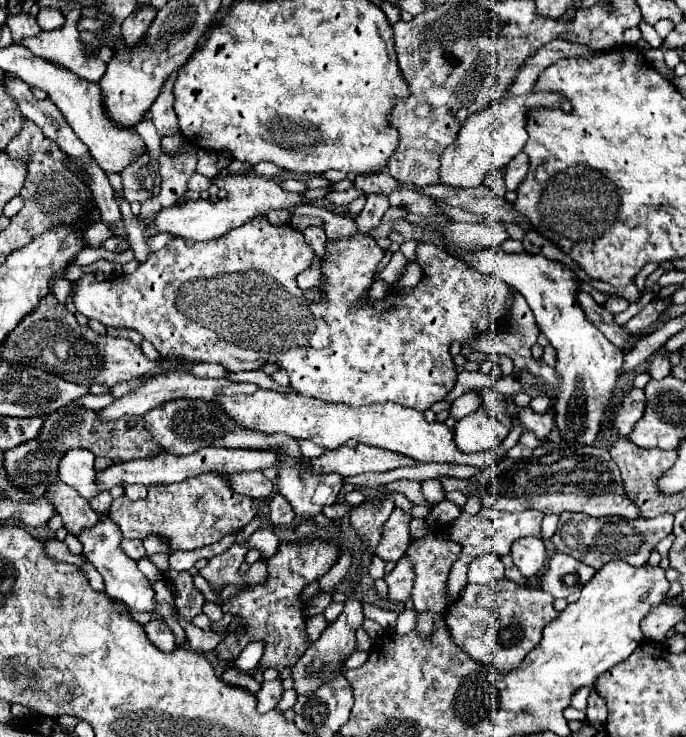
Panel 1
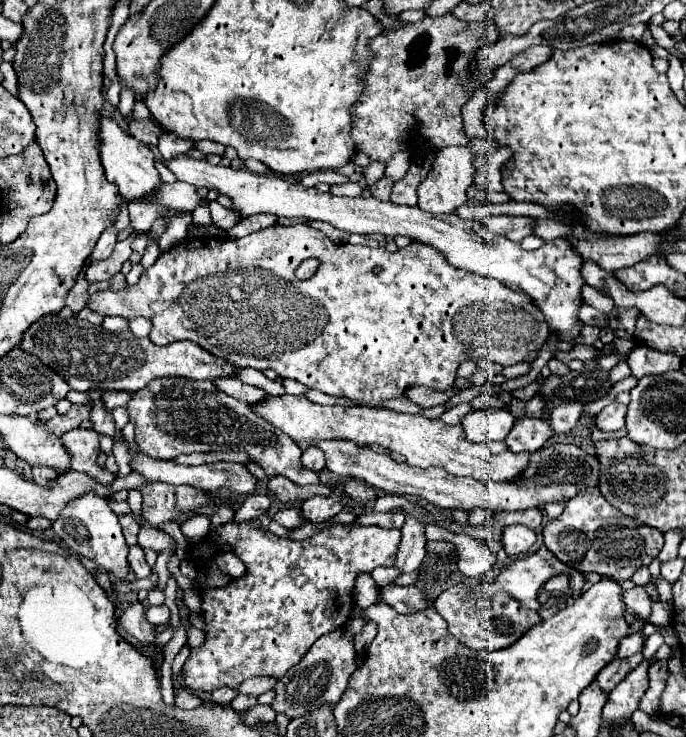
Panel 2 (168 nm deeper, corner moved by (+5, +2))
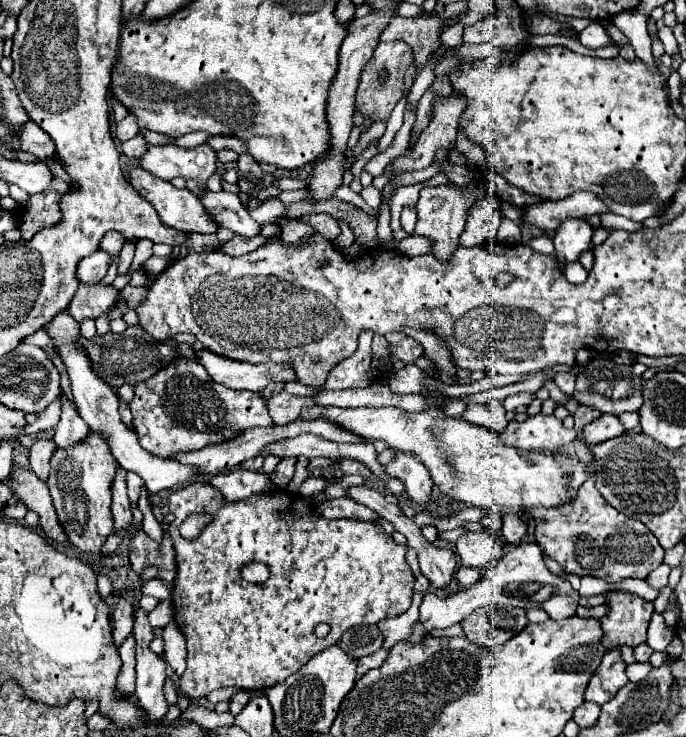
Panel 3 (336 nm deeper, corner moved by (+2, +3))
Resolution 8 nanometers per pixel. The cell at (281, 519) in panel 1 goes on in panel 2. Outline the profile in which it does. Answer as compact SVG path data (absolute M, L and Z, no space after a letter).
M277 475L273 479L269 479L267 483L269 491L273 493L273 497L277 499L277 503L285 505L285 503L293 503L293 501L305 500L313 496L319 495L330 497L332 492L330 487L324 484L299 486L291 483L289 479Z

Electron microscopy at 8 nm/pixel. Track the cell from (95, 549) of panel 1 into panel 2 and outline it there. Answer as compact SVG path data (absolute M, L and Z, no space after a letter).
M95 493L81 495L73 503L69 503L59 519L53 523L53 531L67 543L71 551L77 555L85 555L87 559L95 561L99 567L103 567L111 577L117 577L119 581L129 581L129 565L127 565L127 543L121 535L121 525L117 515L109 509L107 499L99 497Z

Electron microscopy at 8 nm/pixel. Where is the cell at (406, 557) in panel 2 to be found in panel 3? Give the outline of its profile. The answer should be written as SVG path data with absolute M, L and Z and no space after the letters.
M392 450L392 452L394 452L394 460L384 466L388 476L402 480L406 494L426 510L426 500L430 498L434 486L428 468L414 454L402 450Z

